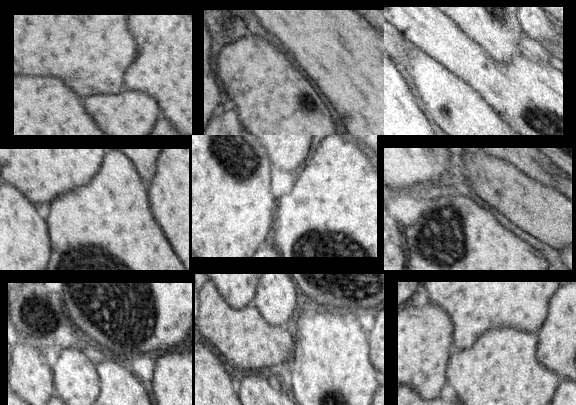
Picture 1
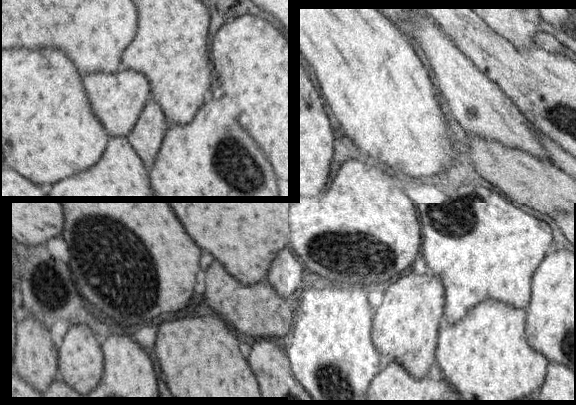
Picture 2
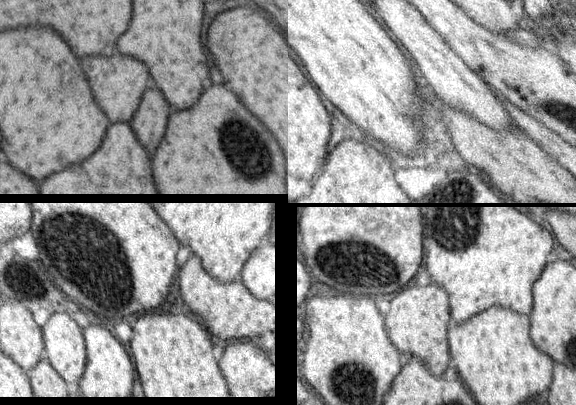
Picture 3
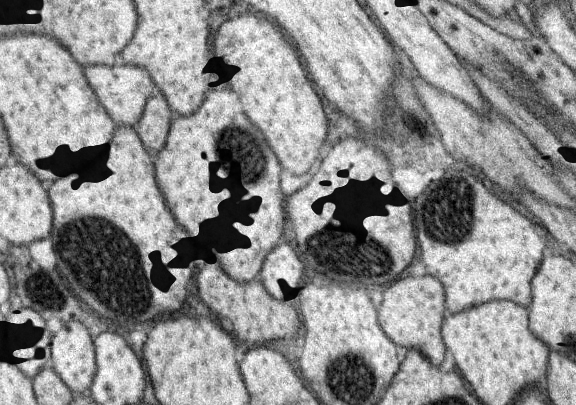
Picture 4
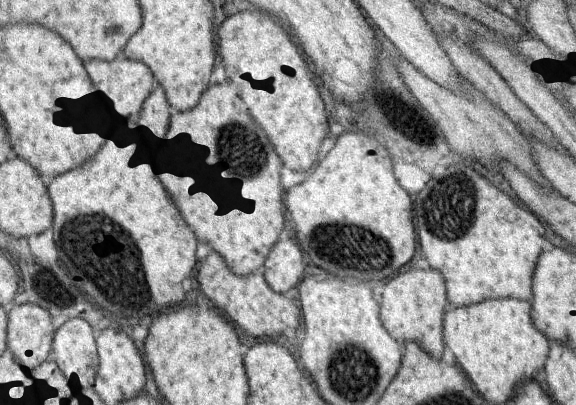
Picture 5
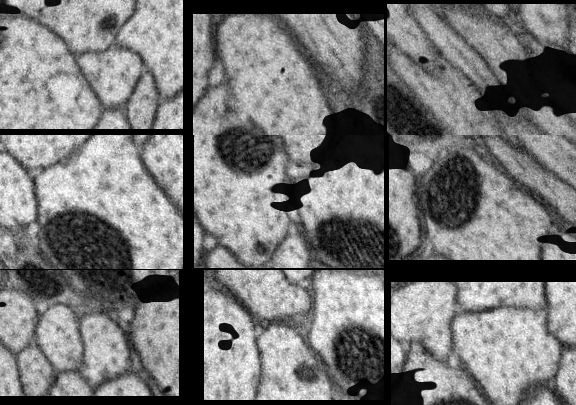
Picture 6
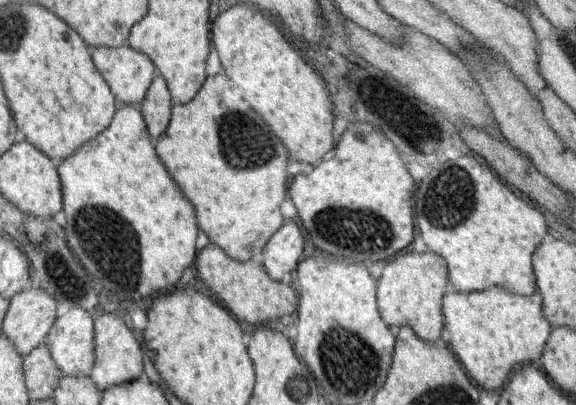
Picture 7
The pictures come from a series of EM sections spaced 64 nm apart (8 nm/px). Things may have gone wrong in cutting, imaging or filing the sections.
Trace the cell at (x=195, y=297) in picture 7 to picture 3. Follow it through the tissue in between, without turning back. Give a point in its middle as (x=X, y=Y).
(x=175, y=363)

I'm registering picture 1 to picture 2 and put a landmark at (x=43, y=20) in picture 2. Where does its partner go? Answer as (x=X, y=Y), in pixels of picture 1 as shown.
(x=39, y=45)

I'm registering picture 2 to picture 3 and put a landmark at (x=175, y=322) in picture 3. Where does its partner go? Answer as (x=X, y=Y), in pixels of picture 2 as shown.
(x=203, y=317)

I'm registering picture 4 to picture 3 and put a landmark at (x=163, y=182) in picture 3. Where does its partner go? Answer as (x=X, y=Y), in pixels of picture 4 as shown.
(x=164, y=192)

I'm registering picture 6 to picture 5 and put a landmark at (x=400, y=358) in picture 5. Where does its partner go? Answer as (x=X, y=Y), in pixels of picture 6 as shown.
(x=404, y=365)

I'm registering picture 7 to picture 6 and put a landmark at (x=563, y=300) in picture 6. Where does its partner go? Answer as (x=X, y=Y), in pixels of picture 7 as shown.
(x=551, y=290)

